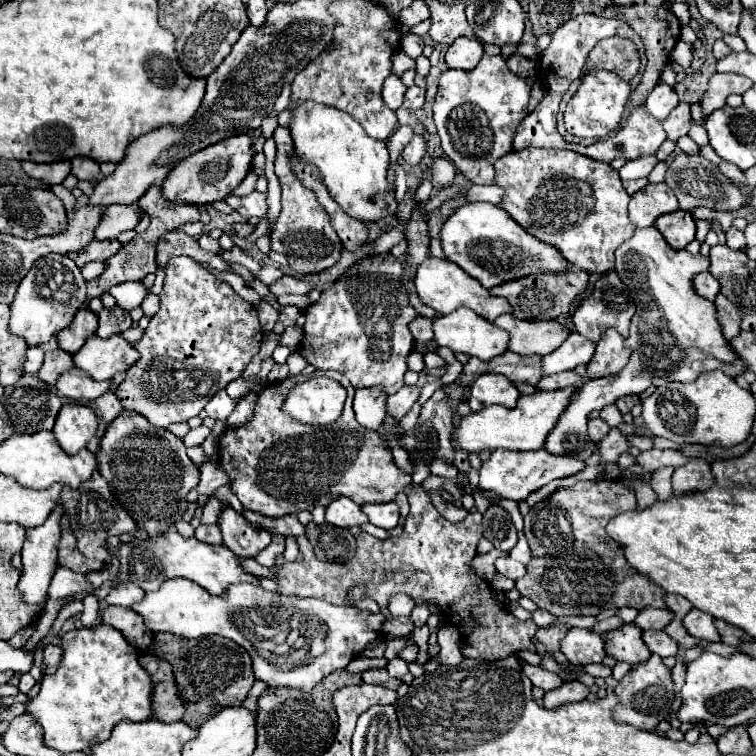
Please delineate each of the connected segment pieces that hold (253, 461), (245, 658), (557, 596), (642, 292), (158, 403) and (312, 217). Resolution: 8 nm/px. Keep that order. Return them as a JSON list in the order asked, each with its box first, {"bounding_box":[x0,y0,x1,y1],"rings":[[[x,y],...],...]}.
[{"bounding_box":[218,371,410,519],"rings":[[[328,371],[328,377],[338,377],[348,391],[340,419],[328,427],[308,427],[288,419],[280,411],[288,387],[300,379],[308,379],[308,375],[298,373],[280,383],[270,383],[262,393],[258,393],[254,417],[240,427],[228,427],[218,437],[220,465],[228,475],[230,491],[242,501],[244,509],[274,519],[304,509],[312,511],[316,505],[328,507],[332,499],[342,495],[350,497],[358,505],[386,503],[404,491],[406,483],[410,483],[410,475],[402,473],[394,465],[388,443],[382,441],[376,431],[360,427],[354,419],[352,399],[356,389],[352,383],[342,373]]]},{"bounding_box":[146,635,254,729],"rings":[[[166,635],[164,643],[156,643],[156,649],[148,647],[146,651],[160,659],[166,659],[172,665],[178,697],[184,701],[186,707],[182,721],[192,729],[198,729],[206,719],[210,719],[216,705],[240,707],[246,699],[246,693],[254,685],[250,655],[244,647],[224,637],[202,637],[190,641]]]},{"bounding_box":[518,481,666,615],"rings":[[[620,481],[610,483],[580,483],[574,489],[558,489],[548,499],[538,503],[524,517],[526,539],[532,549],[532,561],[526,565],[526,575],[518,579],[518,591],[532,599],[540,609],[550,611],[552,615],[598,615],[610,607],[660,607],[666,609],[662,589],[634,571],[628,565],[622,547],[610,539],[604,531],[606,523],[618,513],[630,511],[636,507],[634,491]]]},{"bounding_box":[544,227,744,461],"rings":[[[656,227],[636,229],[634,235],[616,249],[616,271],[636,303],[636,315],[632,317],[628,335],[632,355],[620,373],[592,379],[570,397],[566,411],[546,437],[544,449],[548,453],[586,461],[596,447],[588,435],[588,415],[594,409],[614,403],[618,397],[632,393],[640,395],[650,385],[662,385],[668,381],[692,381],[706,371],[720,369],[730,377],[744,371],[744,363],[720,335],[714,303],[708,303],[694,293],[692,277],[704,269],[708,269],[708,259],[672,249]]]},{"bounding_box":[116,257,262,427],"rings":[[[176,257],[168,261],[164,289],[160,293],[160,309],[150,319],[144,337],[134,343],[140,359],[126,371],[124,381],[116,389],[116,397],[122,407],[144,415],[156,427],[168,427],[172,423],[188,421],[196,417],[206,403],[224,389],[230,381],[238,379],[248,367],[252,357],[258,353],[262,341],[262,331],[258,325],[256,307],[244,301],[228,283],[218,281],[208,269],[190,257]]]},{"bounding_box":[272,127,342,273],"rings":[[[278,127],[272,137],[274,137],[276,149],[278,149],[274,163],[276,163],[276,175],[278,175],[278,181],[282,187],[282,211],[272,227],[272,249],[284,253],[288,257],[290,269],[294,269],[298,273],[324,271],[338,261],[338,257],[342,253],[342,243],[330,225],[330,215],[318,203],[316,193],[312,193],[308,187],[304,187],[300,183],[300,179],[296,177],[296,173],[292,171],[292,165],[288,165],[294,155],[292,153],[294,143],[292,143],[288,127]]]}]

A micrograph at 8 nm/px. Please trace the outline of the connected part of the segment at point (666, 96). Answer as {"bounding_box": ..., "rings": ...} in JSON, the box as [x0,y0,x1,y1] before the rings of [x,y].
{"bounding_box":[644,81,678,119],"rings":[[[660,81],[654,91],[648,95],[644,107],[650,115],[654,115],[656,119],[666,119],[670,115],[670,111],[678,105],[678,95],[672,87],[668,87],[664,81]]]}

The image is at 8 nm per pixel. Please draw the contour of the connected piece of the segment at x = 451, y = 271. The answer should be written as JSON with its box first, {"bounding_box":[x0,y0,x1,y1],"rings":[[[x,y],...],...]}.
{"bounding_box":[414,257,512,321],"rings":[[[426,257],[424,263],[418,265],[416,277],[414,277],[414,287],[420,297],[420,301],[428,307],[432,307],[436,313],[444,315],[450,313],[458,307],[468,307],[482,315],[484,319],[492,321],[498,315],[510,313],[512,307],[508,307],[508,301],[504,297],[492,297],[476,279],[472,279],[468,273],[464,273],[456,263],[448,259],[436,259],[436,257]]]}

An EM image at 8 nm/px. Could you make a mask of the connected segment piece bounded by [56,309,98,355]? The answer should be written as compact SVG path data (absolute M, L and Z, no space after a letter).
M80 309L74 315L74 321L58 333L56 339L58 339L60 349L64 349L70 355L78 353L80 347L86 343L86 339L96 333L96 327L98 327L96 313L92 313L90 309Z

